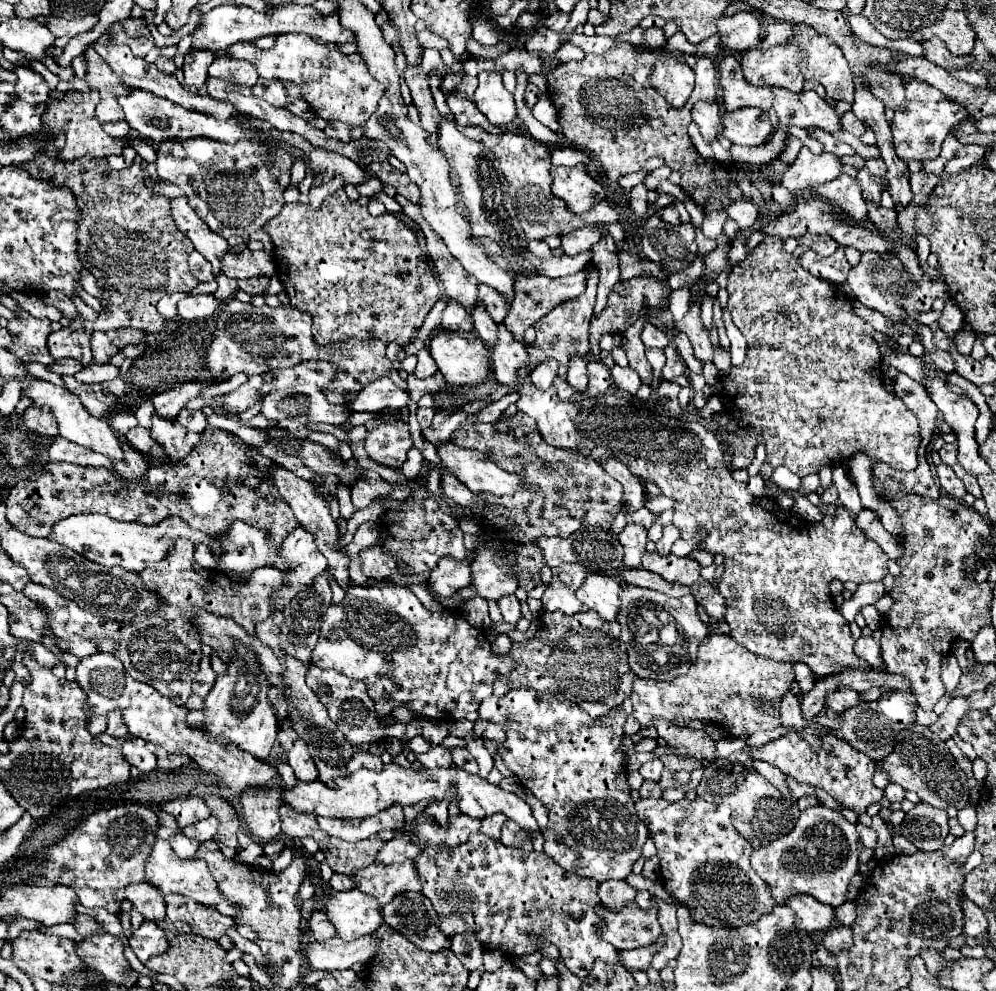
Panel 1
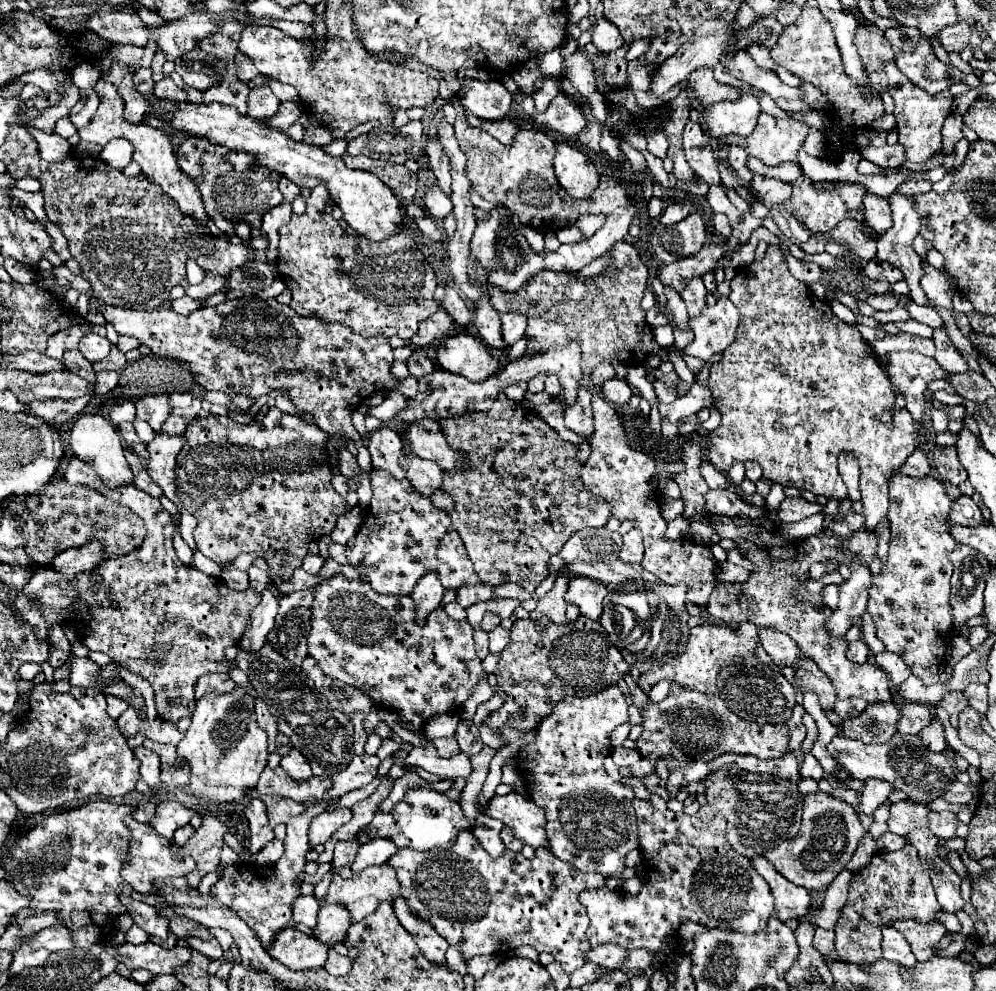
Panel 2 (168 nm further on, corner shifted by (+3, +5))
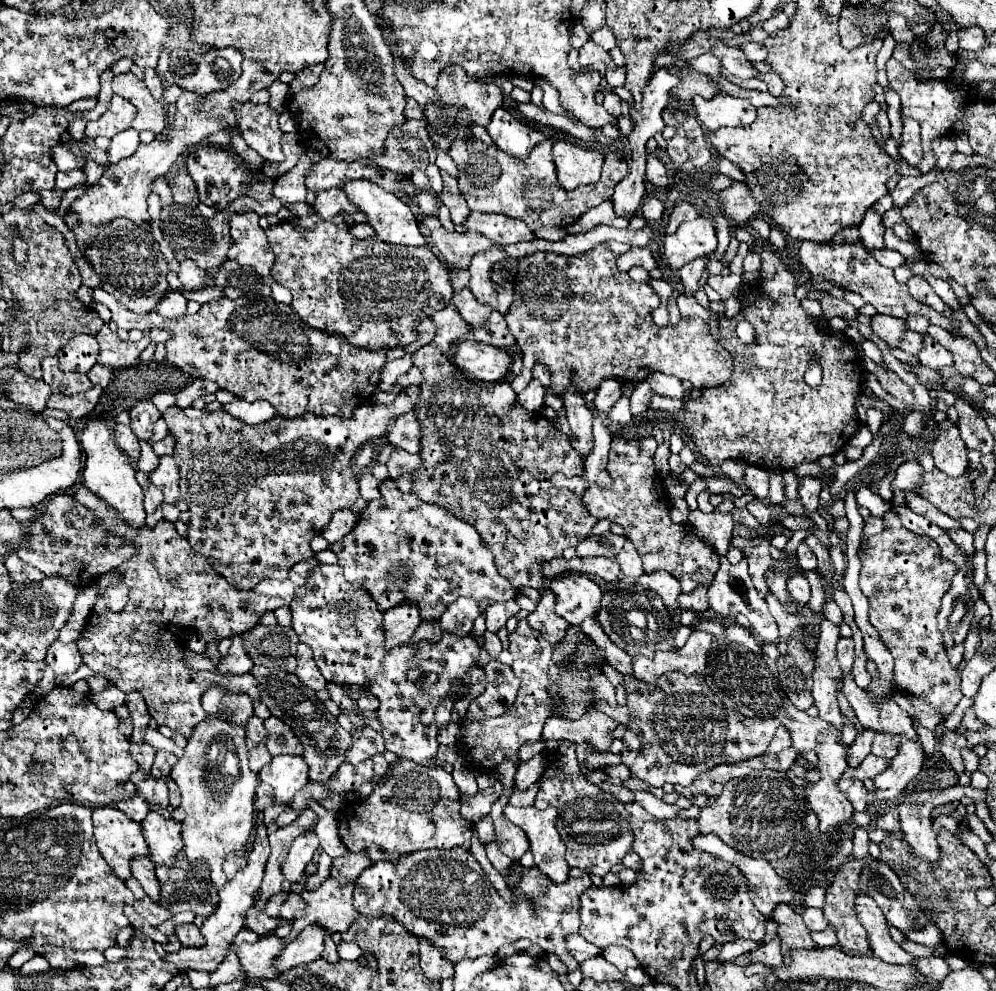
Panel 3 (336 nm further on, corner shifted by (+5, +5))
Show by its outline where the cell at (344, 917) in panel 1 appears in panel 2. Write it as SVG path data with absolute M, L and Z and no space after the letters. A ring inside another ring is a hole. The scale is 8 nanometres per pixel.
M321 906L317 926L313 928L313 938L319 938L319 942L333 946L337 942L345 940L345 932L349 928L351 920L349 914L341 906Z

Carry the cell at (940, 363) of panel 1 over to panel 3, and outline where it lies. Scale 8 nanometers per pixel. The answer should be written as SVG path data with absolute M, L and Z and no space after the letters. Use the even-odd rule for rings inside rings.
M909 330L909 332L905 334L905 340L901 342L901 350L905 350L907 354L917 356L921 348L923 348L923 334L919 334L919 332L911 332L911 330Z

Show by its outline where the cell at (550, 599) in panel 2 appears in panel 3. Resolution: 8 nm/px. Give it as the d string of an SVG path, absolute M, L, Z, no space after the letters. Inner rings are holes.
M545 590L539 604L537 604L537 608L527 616L527 622L529 622L531 628L543 632L549 638L549 642L555 644L565 636L565 632L569 628L569 622L565 622L565 618L555 614L553 602L555 602L553 592Z

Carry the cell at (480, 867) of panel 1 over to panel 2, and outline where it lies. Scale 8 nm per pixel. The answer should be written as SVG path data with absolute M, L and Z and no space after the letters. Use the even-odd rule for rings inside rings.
M471 832L459 834L457 842L447 850L417 852L411 848L403 848L393 854L387 864L397 872L397 880L401 886L399 898L405 898L409 910L419 920L429 922L443 938L447 938L449 944L457 944L465 960L479 954L497 954L503 948L515 950L519 946L531 944L539 952L549 952L567 974L573 974L573 970L585 964L583 954L591 948L585 936L589 918L585 906L579 902L579 892L605 886L603 876L585 874L575 866L555 858L553 852L547 848L537 850L533 860L527 860L523 854L509 850L501 858L491 858Z

